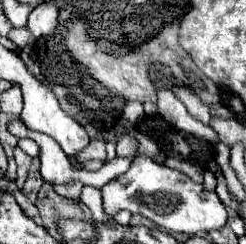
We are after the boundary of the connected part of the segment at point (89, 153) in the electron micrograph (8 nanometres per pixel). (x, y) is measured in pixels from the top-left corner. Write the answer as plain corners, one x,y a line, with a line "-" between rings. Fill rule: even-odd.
93,141
89,143
89,147
85,151
81,151
81,157
77,157
79,163
87,161
87,159
97,159
97,161
107,161
107,153
105,153
105,145
101,141

